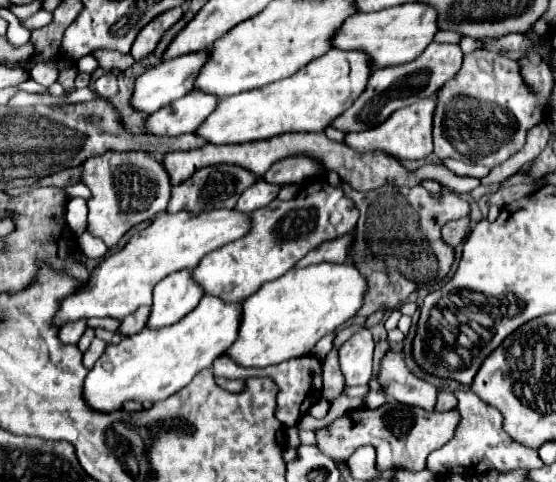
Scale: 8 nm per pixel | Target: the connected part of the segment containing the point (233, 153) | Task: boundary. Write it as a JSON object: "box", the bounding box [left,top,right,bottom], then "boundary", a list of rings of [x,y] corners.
{"box":[164,133,474,191],"boundary":[[[284,133],[266,141],[252,141],[252,143],[244,143],[244,145],[204,145],[200,149],[192,149],[192,151],[174,151],[168,153],[164,159],[164,167],[168,169],[170,177],[172,177],[172,185],[178,185],[180,181],[192,177],[192,173],[196,169],[202,169],[204,165],[218,165],[218,163],[234,163],[234,165],[244,165],[248,171],[252,171],[256,177],[264,175],[270,165],[274,161],[280,161],[292,153],[312,153],[312,157],[320,159],[324,163],[326,169],[334,169],[342,181],[350,183],[354,189],[360,191],[372,191],[378,189],[382,185],[418,185],[422,179],[432,179],[438,181],[440,185],[448,185],[450,189],[458,191],[460,187],[470,189],[474,185],[464,183],[462,177],[458,177],[456,173],[448,171],[444,165],[426,165],[420,167],[418,171],[408,171],[400,165],[400,161],[384,151],[374,151],[374,153],[358,153],[352,147],[348,147],[344,141],[330,141],[324,133]]]}

